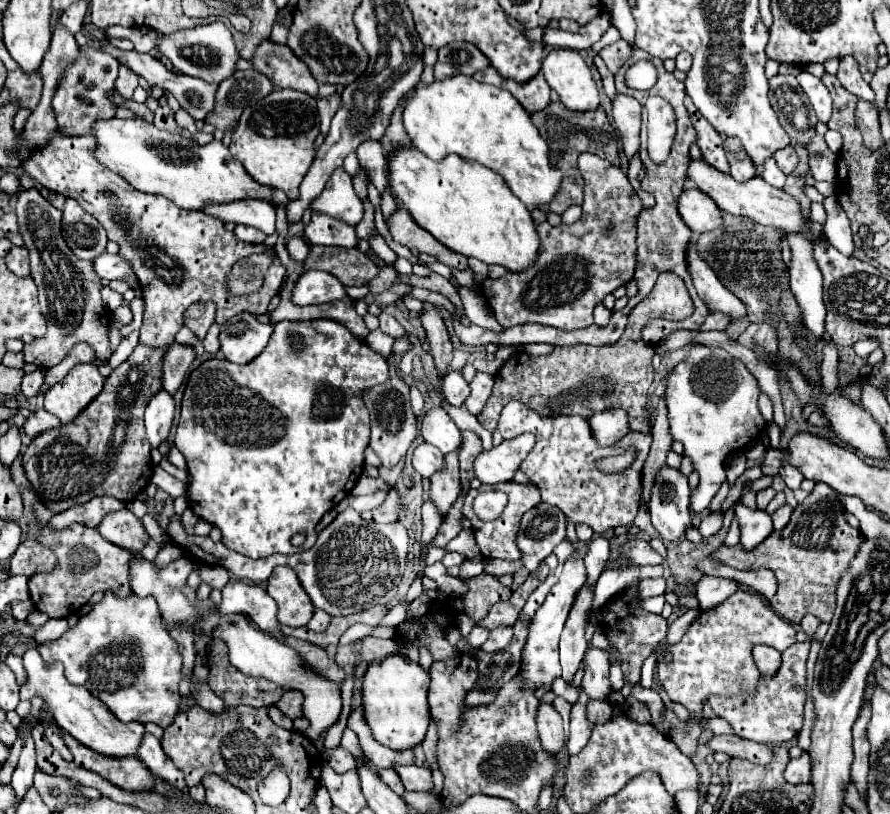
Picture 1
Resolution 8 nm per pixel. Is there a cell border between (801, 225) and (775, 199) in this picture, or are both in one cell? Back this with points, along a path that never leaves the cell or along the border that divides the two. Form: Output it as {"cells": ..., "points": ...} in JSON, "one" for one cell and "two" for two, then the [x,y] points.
{"cells":"one","points":[[787,211]]}

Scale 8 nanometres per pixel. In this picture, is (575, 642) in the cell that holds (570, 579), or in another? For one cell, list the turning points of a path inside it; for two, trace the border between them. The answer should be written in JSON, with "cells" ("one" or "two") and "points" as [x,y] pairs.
{"cells":"two","points":[[561,677],[559,640],[571,608],[574,606],[575,596],[578,594],[579,588],[586,584]]}

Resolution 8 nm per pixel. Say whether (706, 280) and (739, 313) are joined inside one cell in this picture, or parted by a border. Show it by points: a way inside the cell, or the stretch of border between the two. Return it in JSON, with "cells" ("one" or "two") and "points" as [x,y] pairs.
{"cells":"one","points":[[722,296]]}

